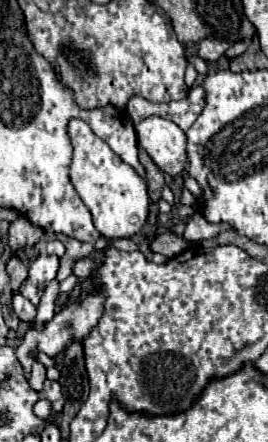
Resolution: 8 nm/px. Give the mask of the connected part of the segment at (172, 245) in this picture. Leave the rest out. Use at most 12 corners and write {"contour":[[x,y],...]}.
{"contour":[[166,232],[154,238],[150,250],[174,258],[190,246],[182,236]]}

